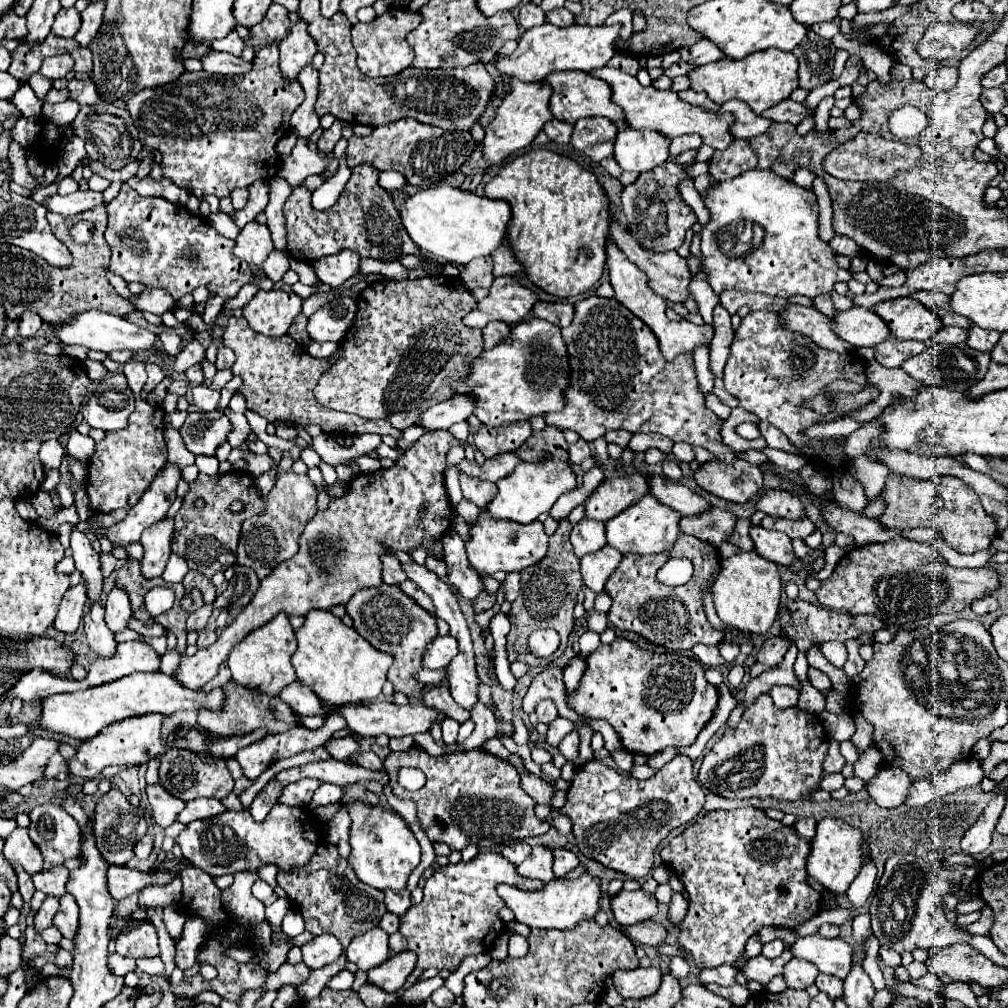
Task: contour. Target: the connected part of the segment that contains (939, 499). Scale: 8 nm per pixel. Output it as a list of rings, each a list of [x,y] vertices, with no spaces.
[[[890,474],[882,496],[888,502],[884,514],[880,516],[880,522],[886,528],[898,528],[898,530],[920,528],[920,526],[934,528],[956,552],[962,554],[972,554],[990,548],[992,538],[996,536],[994,520],[984,512],[976,492],[954,476],[912,480],[912,478]]]

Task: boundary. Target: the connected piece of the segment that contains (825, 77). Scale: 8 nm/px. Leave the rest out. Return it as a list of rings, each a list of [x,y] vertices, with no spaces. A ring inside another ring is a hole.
[[[810,28],[802,44],[798,44],[792,54],[800,60],[798,68],[798,78],[802,88],[816,88],[820,84],[826,84],[832,76],[832,66],[834,66],[834,54],[836,48],[830,40],[824,40],[816,36]],[[822,40],[822,44],[820,44]]]

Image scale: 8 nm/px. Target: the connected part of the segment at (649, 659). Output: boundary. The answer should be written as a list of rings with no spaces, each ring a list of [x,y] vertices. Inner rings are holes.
[[[616,638],[612,644],[600,644],[586,658],[586,672],[578,692],[568,698],[568,706],[588,718],[604,718],[620,736],[624,750],[652,756],[668,746],[692,746],[700,730],[708,724],[718,704],[718,690],[704,678],[704,668],[694,658],[678,654],[654,654],[638,648],[634,642]]]

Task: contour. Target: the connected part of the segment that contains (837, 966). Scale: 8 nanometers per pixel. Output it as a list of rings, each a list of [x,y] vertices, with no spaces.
[[[820,934],[798,938],[792,944],[792,952],[798,958],[804,958],[824,974],[832,974],[840,980],[844,980],[854,962],[854,948],[844,942],[842,938],[822,938]]]

